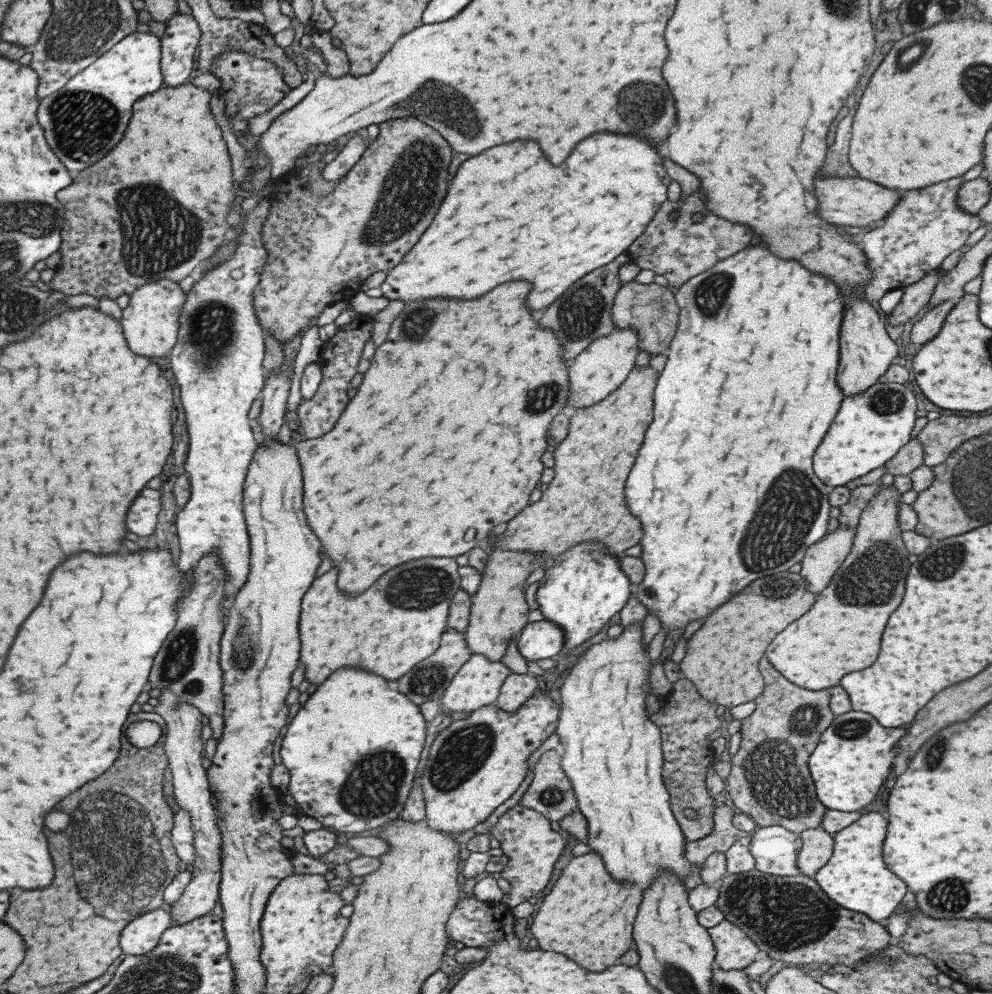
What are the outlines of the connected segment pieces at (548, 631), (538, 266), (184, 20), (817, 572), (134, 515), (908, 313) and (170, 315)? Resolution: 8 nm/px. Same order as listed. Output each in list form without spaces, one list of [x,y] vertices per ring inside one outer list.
[[[543,619],[528,622],[517,639],[520,654],[528,661],[544,660],[556,656],[564,646],[563,628],[555,622]]]
[[[614,132],[588,136],[558,166],[548,164],[534,140],[514,140],[488,148],[460,164],[432,224],[400,264],[387,272],[380,286],[382,293],[389,300],[418,300],[428,296],[470,300],[490,292],[496,284],[528,280],[534,284],[528,306],[542,310],[578,278],[613,262],[646,230],[660,204],[667,199],[668,184],[672,182],[662,160],[664,156],[650,140]]]
[[[176,11],[166,22],[161,38],[161,73],[165,86],[175,87],[189,80],[201,30],[192,15]]]
[[[837,528],[807,548],[799,575],[810,592],[822,592],[852,548],[855,528]]]
[[[144,488],[126,514],[126,528],[138,536],[150,536],[156,528],[160,507],[160,492]]]
[[[940,268],[930,270],[922,280],[904,287],[901,301],[894,310],[888,313],[886,322],[896,326],[897,324],[905,324],[915,317],[920,309],[930,302],[933,290],[940,282],[939,272]]]
[[[158,280],[157,283],[142,284],[129,296],[129,303],[123,309],[121,325],[128,346],[132,352],[148,358],[164,358],[176,344],[181,310],[186,304],[187,294],[172,280]]]

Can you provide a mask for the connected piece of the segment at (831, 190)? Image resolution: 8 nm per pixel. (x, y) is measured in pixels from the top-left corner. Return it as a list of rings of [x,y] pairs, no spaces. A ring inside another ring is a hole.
[[[816,178],[814,186],[816,186],[816,198],[818,198],[816,214],[822,220],[842,224],[842,226],[874,228],[882,224],[883,218],[895,207],[902,196],[902,192],[874,184],[864,178]]]

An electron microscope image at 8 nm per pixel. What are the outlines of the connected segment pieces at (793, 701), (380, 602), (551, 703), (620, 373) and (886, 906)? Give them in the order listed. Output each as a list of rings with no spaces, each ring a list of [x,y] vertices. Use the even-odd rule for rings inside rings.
[[[762,658],[760,672],[764,678],[764,692],[756,700],[755,712],[741,720],[742,743],[740,750],[732,757],[732,768],[727,776],[727,791],[738,810],[751,816],[758,827],[782,826],[794,833],[819,827],[828,808],[820,803],[815,793],[815,784],[808,767],[810,754],[816,749],[822,733],[830,726],[835,714],[829,707],[830,693],[827,689],[812,691],[794,686],[780,676],[772,664]]]
[[[454,558],[410,560],[388,570],[370,590],[354,598],[338,590],[338,568],[316,578],[302,597],[299,616],[300,662],[306,666],[306,678],[312,684],[322,684],[334,670],[352,664],[376,672],[395,685],[394,680],[440,646],[441,636],[448,628],[451,600],[461,588],[458,567]]]
[[[534,694],[513,713],[487,704],[442,729],[432,741],[421,775],[429,827],[460,834],[484,822],[526,780],[530,755],[554,734],[560,712],[561,705],[551,696]]]
[[[614,328],[610,334],[592,341],[578,356],[572,359],[569,368],[570,395],[566,406],[584,408],[599,403],[605,396],[612,394],[626,380],[635,367],[639,353],[639,338],[636,329]]]
[[[869,812],[840,832],[834,833],[834,854],[823,868],[812,876],[828,899],[834,900],[842,908],[861,912],[876,922],[884,922],[890,917],[908,890],[908,886],[898,876],[888,872],[882,860],[882,842],[886,838],[886,826],[888,822],[882,814]]]

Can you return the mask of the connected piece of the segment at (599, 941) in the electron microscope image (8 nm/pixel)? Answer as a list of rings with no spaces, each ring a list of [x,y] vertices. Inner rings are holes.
[[[592,850],[568,862],[536,912],[530,932],[542,950],[560,952],[576,960],[582,968],[602,972],[614,964],[612,960],[618,960],[626,950],[630,950],[632,924],[640,902],[640,888],[636,884],[620,884],[612,880],[602,858]]]

